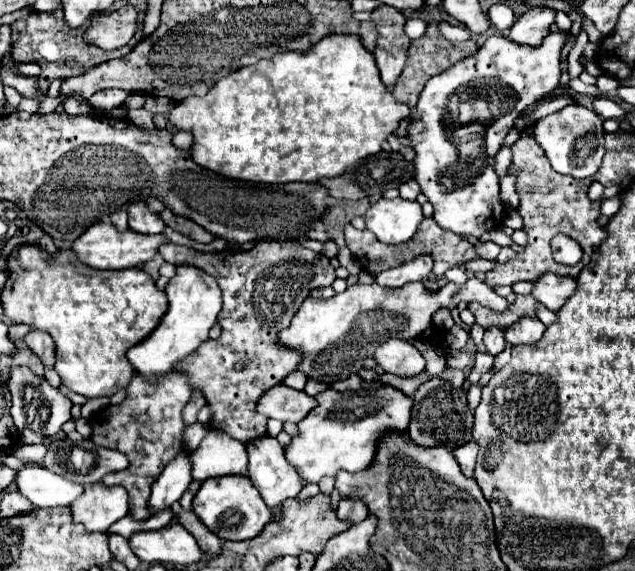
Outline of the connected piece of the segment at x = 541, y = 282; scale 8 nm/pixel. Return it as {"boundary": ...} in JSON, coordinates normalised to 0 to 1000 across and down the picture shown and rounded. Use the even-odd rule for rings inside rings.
{"boundary":[[[858,478],[855,485],[843,489],[843,503],[839,503],[836,517],[849,531],[855,531],[861,541],[877,545],[893,527],[893,520],[899,520],[899,513],[906,513],[906,506],[909,506],[906,489]]]}

